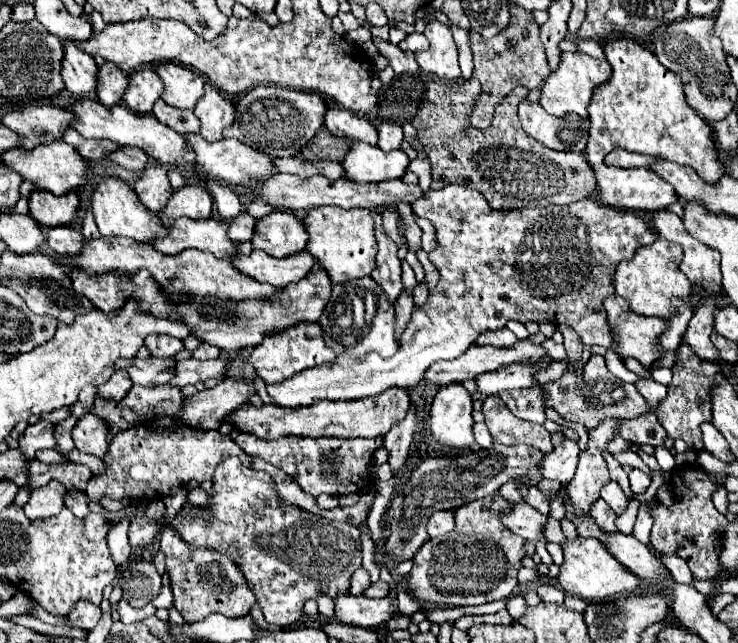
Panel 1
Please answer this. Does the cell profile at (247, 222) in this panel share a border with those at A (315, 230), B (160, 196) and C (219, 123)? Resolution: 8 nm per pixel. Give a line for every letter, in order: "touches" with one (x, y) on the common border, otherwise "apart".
A: apart
B: apart
C: apart

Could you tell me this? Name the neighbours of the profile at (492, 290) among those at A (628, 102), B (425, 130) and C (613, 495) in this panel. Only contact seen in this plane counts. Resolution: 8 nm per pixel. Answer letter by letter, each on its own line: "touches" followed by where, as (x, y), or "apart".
A: touches (603, 204)
B: touches (511, 209)
C: apart

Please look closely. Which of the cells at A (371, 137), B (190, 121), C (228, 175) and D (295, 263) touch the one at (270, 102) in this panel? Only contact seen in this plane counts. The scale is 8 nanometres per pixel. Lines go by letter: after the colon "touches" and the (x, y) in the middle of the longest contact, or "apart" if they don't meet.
A: touches (323, 115)
B: apart
C: touches (255, 149)
D: apart

